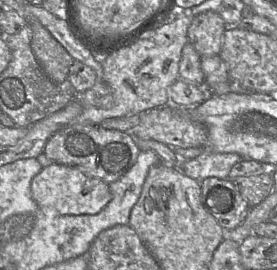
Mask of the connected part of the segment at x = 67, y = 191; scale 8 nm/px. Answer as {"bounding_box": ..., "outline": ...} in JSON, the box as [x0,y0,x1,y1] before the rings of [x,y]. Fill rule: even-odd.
{"bounding_box":[31,163,112,215],"outline":[[[56,163],[43,167],[32,179],[31,194],[39,206],[53,208],[63,215],[98,214],[112,198],[109,184],[106,182],[90,177],[78,169]]]}

